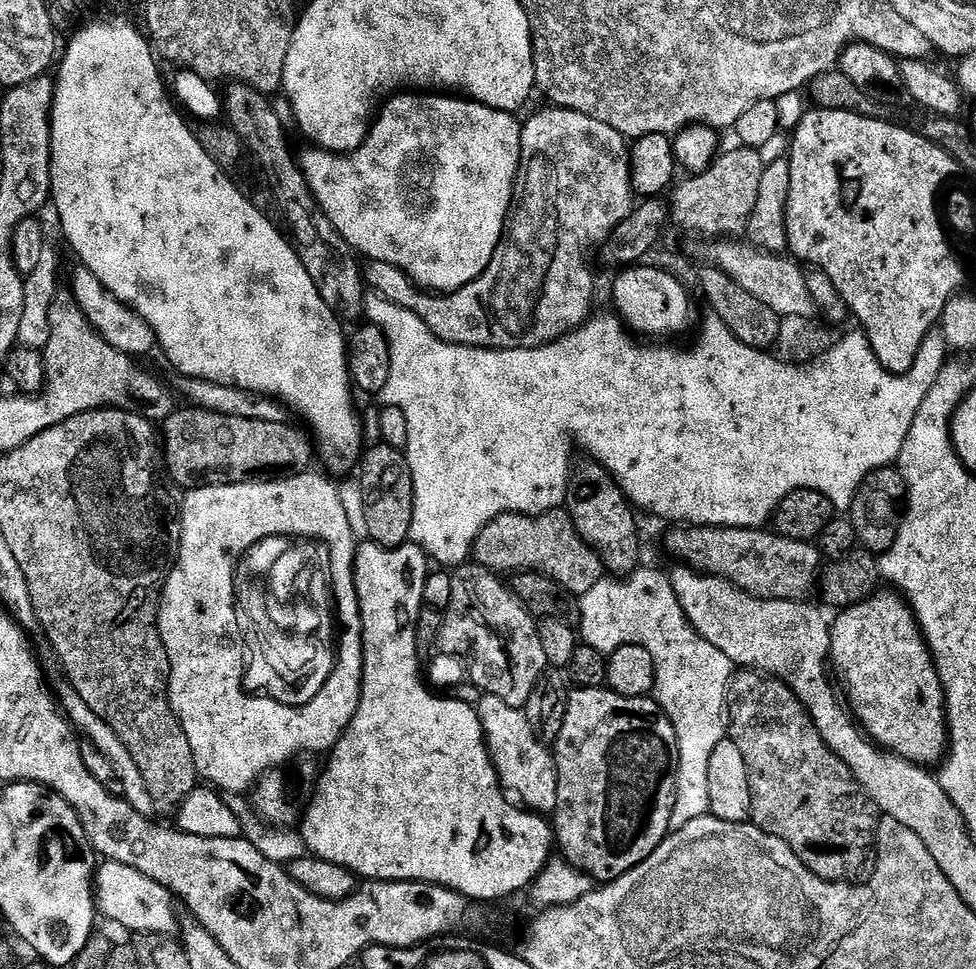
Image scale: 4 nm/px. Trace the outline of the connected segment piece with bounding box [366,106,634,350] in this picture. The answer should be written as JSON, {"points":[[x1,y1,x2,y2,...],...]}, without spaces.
{"points":[[544,106,541,112,536,112,527,121,523,121,522,127,520,129,520,173,516,175,516,187,512,194,512,211,508,213,508,222,506,225,508,234,504,235,500,239,500,245,498,250,494,250,494,258,490,262,490,266,486,266,486,270,481,276,474,282,470,282,467,287,460,289,457,292,449,292,447,294,425,294,423,291,416,290,416,293,408,300,408,288,410,289,410,281,408,275,402,270,398,270,398,266,390,266,390,262,378,262,377,260,368,260,366,264,366,284,369,289,375,295,380,296,384,300,389,300,394,302,394,306,402,306,403,308,409,308,414,314,418,314,418,318,422,318,422,322,426,322,426,326,430,326,430,330,439,340,445,340,447,344,457,344,458,346,466,346,467,348,537,348,543,344,551,344,553,340,559,340,560,337,565,336,568,332,573,332,575,328,580,328,585,322,593,315,594,309,592,309,592,299,596,296,596,276,592,273,592,256,594,260,594,253,599,249,600,245,605,244,605,242,610,238,610,234,622,222,628,215,632,213,634,207,634,193,632,191,631,184,631,166,629,164,629,153,630,144,626,137,621,134,618,130,614,130,610,126,606,126,602,122,598,122,594,118,590,118,586,114,581,112,571,112,565,108,557,108,555,106]]}

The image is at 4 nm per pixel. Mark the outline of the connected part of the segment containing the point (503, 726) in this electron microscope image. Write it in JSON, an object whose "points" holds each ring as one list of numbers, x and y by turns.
{"points":[[487,694,479,698,481,700,480,704,478,703,478,711,484,727,484,740,488,743,488,753,492,755,492,765,496,767,501,785,525,809,537,814,555,813,558,806,555,755,549,749,548,752,544,749,545,741,541,739,532,721,521,709,502,702,502,698,494,698]]}

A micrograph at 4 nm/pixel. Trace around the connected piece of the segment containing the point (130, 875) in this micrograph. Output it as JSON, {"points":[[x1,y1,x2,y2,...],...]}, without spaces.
{"points":[[109,860,99,865,94,877,98,885,98,908,108,920,121,924,131,934,141,932,171,933,176,924,176,916,172,913,172,900,174,896,169,889,164,888,158,882,146,878,138,870,130,866,122,866,118,862]]}

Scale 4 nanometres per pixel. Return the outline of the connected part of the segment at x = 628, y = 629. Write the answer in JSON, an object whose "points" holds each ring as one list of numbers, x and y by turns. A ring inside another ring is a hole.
{"points":[[642,566,627,577,608,576,600,580,593,590,579,597,579,601,580,636,585,645,605,656,613,655,624,645,641,645,654,659,656,678,652,691,654,699,670,718,671,724,675,727,675,736,679,740,678,794,669,828,671,833,677,832,695,818,709,813,710,757,718,742,725,739,728,732,727,696,732,677,736,673,736,666,726,654,722,653,722,650,710,644,693,628,685,615,684,608,678,602,677,595,674,594,671,577,666,572]]}

